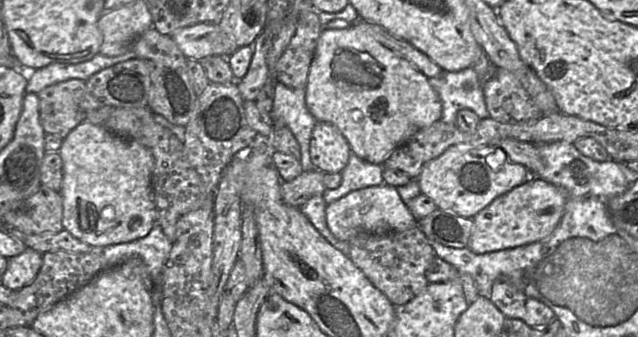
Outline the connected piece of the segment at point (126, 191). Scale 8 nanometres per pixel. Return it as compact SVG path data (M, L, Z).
M82 122L62 140L58 151L62 160L63 229L91 247L106 247L145 237L157 222L152 187L154 158L148 148L132 139L114 135L101 126Z

